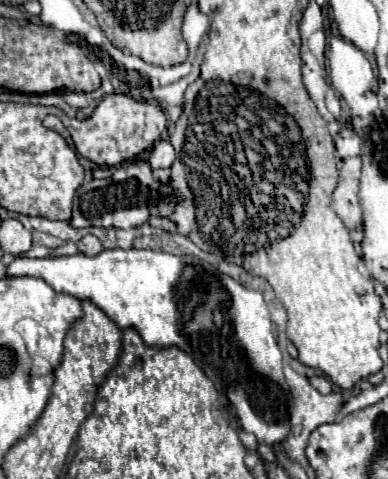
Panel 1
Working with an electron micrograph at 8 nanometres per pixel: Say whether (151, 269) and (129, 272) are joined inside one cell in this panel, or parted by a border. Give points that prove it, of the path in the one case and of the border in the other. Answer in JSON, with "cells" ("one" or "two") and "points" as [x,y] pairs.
{"cells":"one","points":[[141,272]]}

